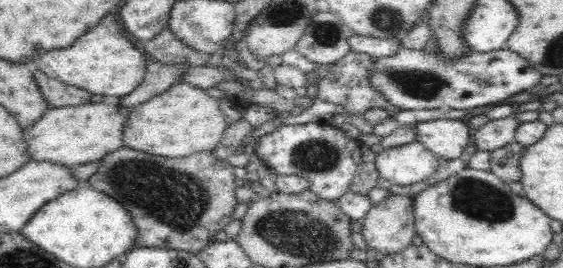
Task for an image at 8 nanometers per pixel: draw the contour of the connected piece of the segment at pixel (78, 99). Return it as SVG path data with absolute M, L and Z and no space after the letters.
M33 67L31 72L34 81L39 85L42 95L46 98L50 107L77 106L90 102L91 93L88 93L86 90L52 79L43 71L36 70Z

